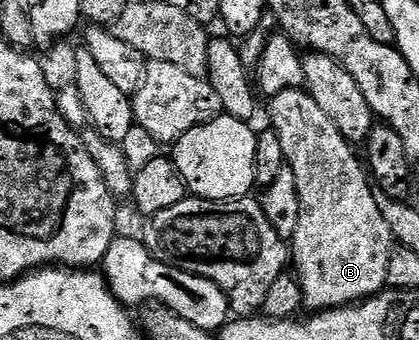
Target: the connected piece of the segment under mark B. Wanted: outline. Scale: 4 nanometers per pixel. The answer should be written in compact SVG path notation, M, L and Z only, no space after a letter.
M305 89L269 96L268 103L269 126L280 137L286 166L292 169L300 193L300 221L292 240L292 267L295 267L297 281L302 286L303 304L317 313L369 299L386 287L388 257L396 246L396 240L388 229L388 221L384 221L384 213L380 213L380 205L374 196L375 188L363 160L354 156L355 148L342 136L340 129L332 125L324 109L316 105Z

